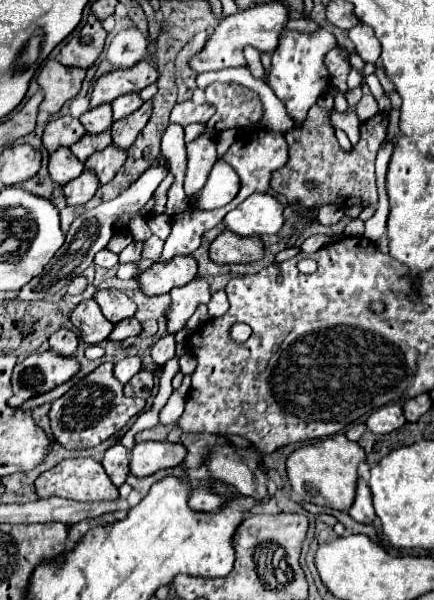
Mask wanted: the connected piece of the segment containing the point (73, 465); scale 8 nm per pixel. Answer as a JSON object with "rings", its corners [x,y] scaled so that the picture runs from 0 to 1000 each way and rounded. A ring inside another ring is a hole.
{"rings":[[[175,762],[175,765],[138,768],[129,778],[101,785],[83,798],[78,818],[92,832],[134,825],[134,828],[175,832],[175,835],[267,835],[276,828],[272,812],[253,802],[253,795],[240,788],[240,778],[217,762]]]}

